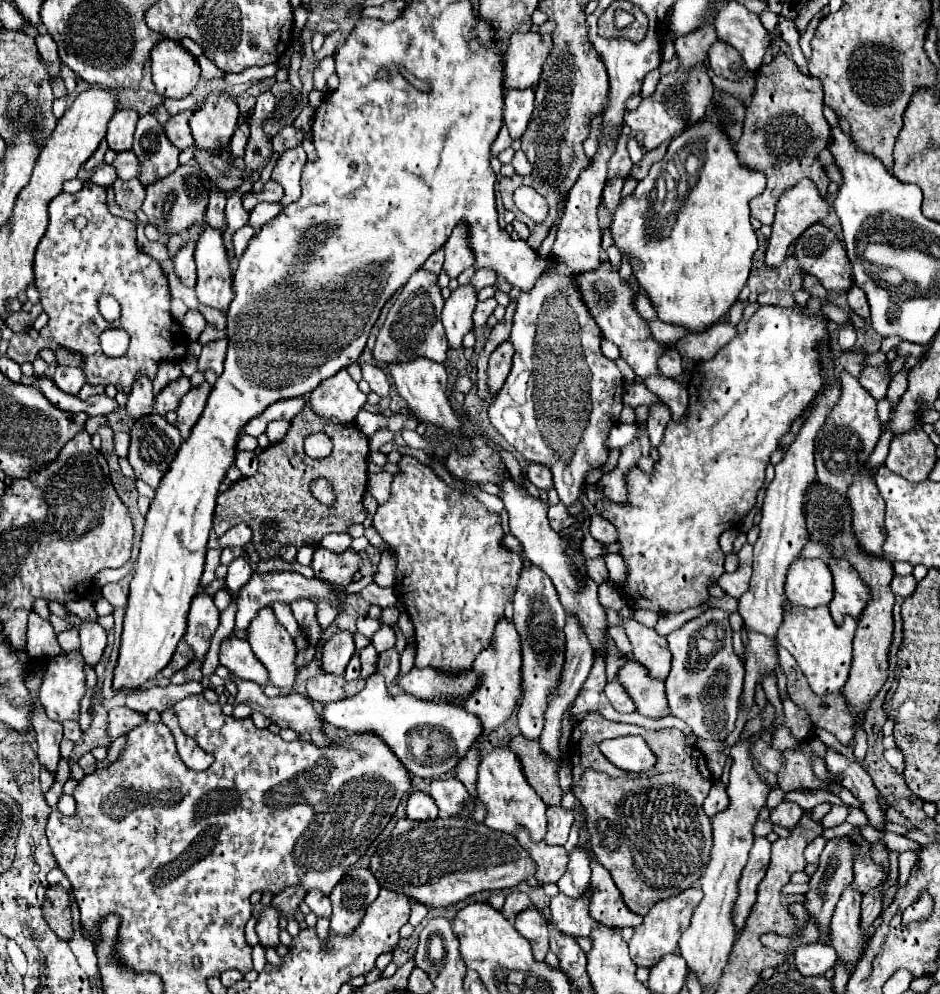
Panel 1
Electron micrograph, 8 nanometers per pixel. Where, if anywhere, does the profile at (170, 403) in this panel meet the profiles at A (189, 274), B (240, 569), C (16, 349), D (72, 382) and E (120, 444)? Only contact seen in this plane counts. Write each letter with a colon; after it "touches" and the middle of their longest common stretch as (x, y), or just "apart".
A: apart
B: apart
C: apart
D: apart
E: apart

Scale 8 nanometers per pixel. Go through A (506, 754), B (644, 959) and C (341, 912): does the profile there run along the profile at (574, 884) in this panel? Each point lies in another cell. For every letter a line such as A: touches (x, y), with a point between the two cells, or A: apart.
A: apart
B: apart
C: apart

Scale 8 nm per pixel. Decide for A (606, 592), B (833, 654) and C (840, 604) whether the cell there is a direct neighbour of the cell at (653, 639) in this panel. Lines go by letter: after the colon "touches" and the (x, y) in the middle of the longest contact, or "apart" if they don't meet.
A: touches (613, 608)
B: apart
C: apart

